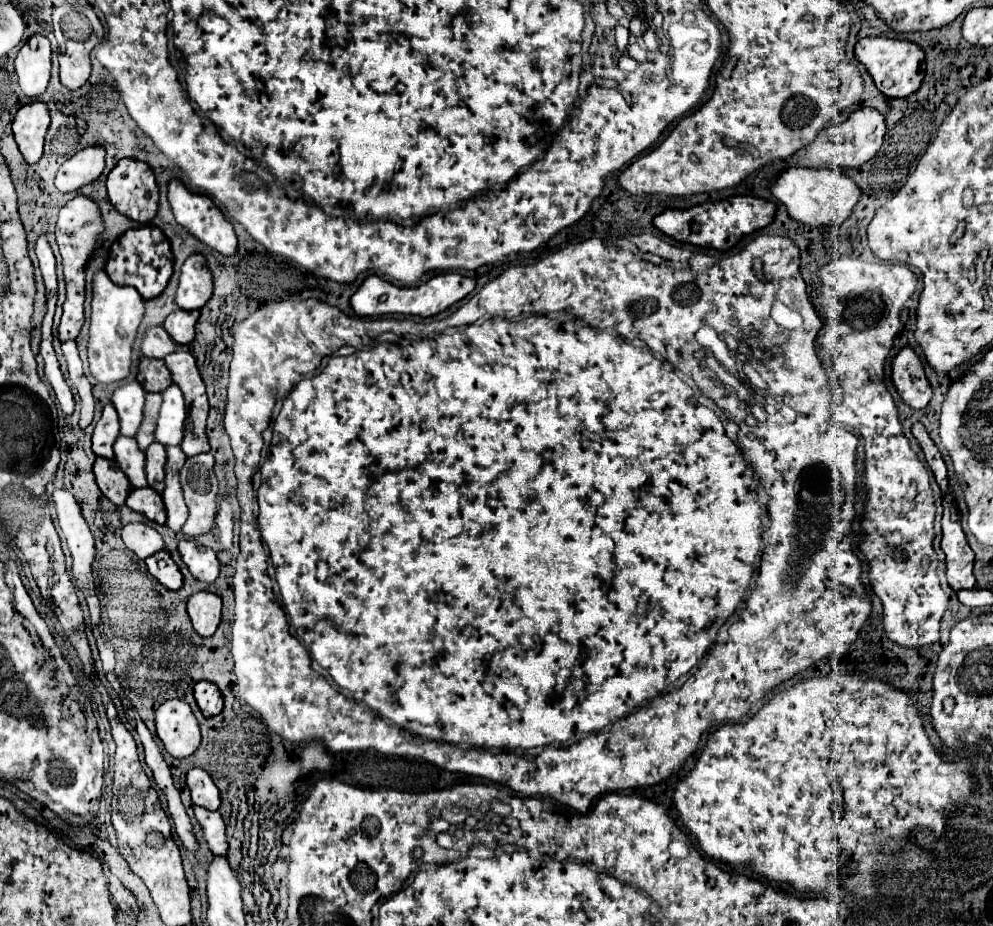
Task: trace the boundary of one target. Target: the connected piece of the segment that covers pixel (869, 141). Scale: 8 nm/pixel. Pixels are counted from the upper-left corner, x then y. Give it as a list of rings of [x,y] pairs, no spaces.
[[[859,108],[845,122],[825,132],[825,142],[819,148],[817,158],[825,166],[833,166],[833,168],[843,168],[843,170],[859,168],[879,152],[883,144],[883,136],[885,136],[885,118],[873,108]]]

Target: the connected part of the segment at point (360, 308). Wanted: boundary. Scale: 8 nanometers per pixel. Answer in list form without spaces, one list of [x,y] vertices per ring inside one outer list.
[[[443,272],[433,276],[429,282],[415,286],[415,288],[401,288],[395,286],[379,276],[369,276],[361,288],[353,294],[351,298],[351,306],[359,316],[385,316],[385,314],[415,314],[415,316],[435,316],[439,312],[443,312],[445,308],[449,308],[451,304],[459,302],[461,298],[465,298],[469,292],[473,292],[475,288],[475,280],[461,276],[457,272]]]

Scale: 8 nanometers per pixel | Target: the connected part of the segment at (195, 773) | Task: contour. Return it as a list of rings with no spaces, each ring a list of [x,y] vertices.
[[[191,768],[187,772],[187,786],[191,790],[193,804],[203,806],[207,810],[217,810],[219,808],[219,804],[221,804],[219,790],[213,784],[211,776],[203,768]]]

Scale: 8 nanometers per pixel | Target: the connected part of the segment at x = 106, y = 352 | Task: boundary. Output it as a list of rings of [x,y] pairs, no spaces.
[[[105,270],[93,274],[91,326],[89,326],[89,368],[99,382],[119,382],[129,374],[131,350],[137,326],[143,318],[143,298],[135,288],[121,288],[113,284]]]

